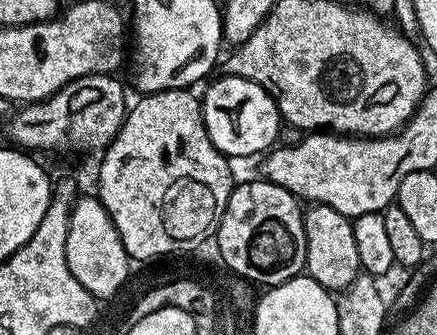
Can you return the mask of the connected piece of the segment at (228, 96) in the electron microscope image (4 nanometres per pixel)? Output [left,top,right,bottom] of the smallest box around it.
[201,76,283,160]

